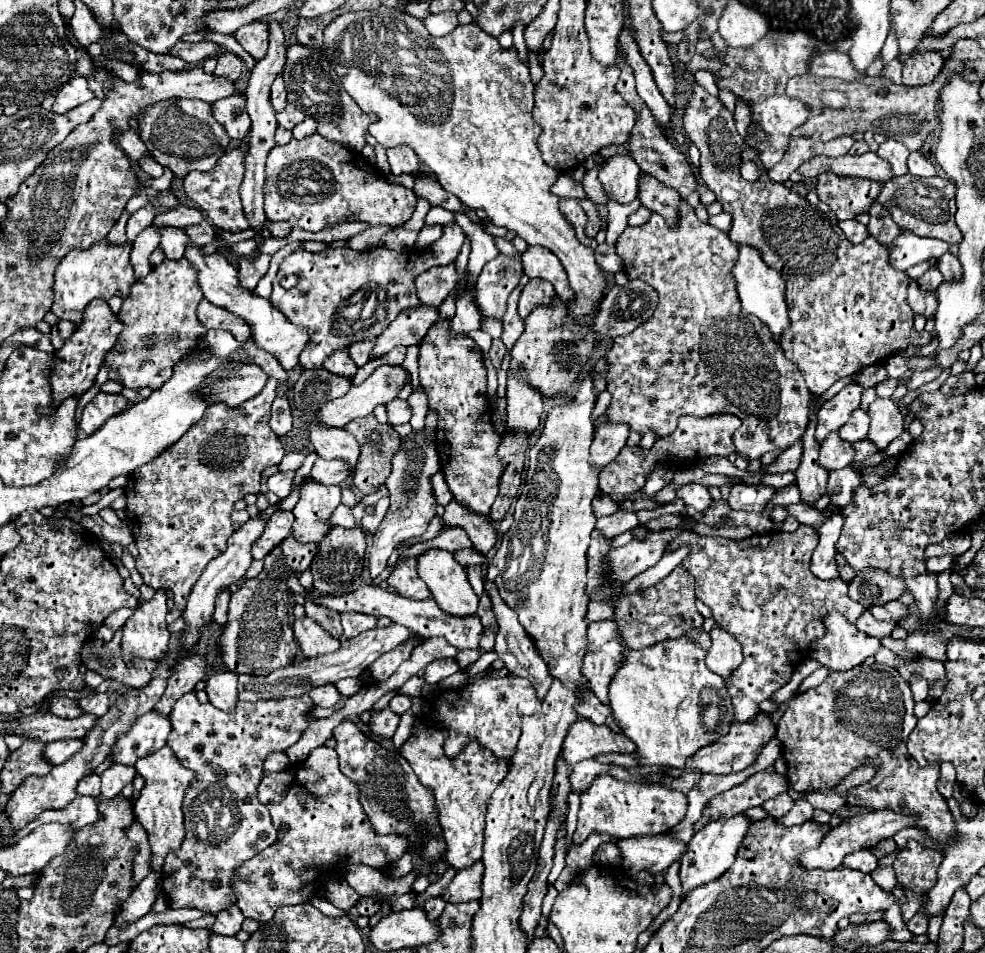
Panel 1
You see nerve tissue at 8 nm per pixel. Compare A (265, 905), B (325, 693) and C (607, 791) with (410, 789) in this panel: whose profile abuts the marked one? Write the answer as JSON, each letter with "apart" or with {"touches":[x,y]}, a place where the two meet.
{"A":{"touches":[364,808]},"B":"apart","C":"apart"}

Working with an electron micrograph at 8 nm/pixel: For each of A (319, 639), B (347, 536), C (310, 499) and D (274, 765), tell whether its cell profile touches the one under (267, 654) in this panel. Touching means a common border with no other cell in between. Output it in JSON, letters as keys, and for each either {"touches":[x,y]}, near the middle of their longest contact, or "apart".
{"A":{"touches":[294,635]},"B":{"touches":[314,556]},"C":{"touches":[303,542]},"D":"apart"}

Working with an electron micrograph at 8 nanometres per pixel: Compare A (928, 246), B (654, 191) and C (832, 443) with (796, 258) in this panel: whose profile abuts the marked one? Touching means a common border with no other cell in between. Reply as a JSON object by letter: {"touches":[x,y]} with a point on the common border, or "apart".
{"A":{"touches":[890,264]},"B":"apart","C":"apart"}

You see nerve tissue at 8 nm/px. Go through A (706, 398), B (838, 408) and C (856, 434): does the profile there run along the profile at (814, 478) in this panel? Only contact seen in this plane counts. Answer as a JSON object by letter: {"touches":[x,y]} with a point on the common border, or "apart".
{"A":{"touches":[806,426]},"B":{"touches":[815,429]},"C":"apart"}

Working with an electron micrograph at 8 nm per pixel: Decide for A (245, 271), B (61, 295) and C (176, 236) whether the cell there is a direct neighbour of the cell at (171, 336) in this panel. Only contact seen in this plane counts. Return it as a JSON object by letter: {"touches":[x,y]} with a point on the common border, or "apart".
{"A":"apart","B":{"touches":[130,291]},"C":{"touches":[175,259]}}

